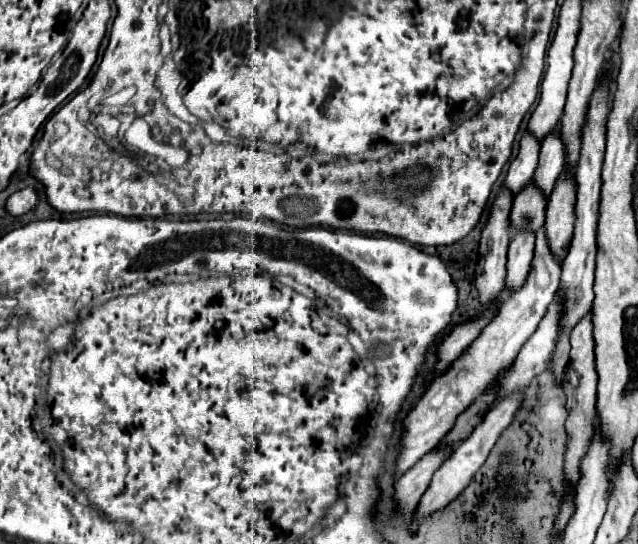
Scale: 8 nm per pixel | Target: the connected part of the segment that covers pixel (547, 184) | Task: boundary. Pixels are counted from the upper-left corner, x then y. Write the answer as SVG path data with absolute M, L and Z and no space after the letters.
M552 132L550 136L546 136L546 142L542 142L538 168L532 178L532 184L536 184L536 188L542 192L546 200L550 200L552 188L560 178L562 170L564 170L564 144L560 144L558 132Z

